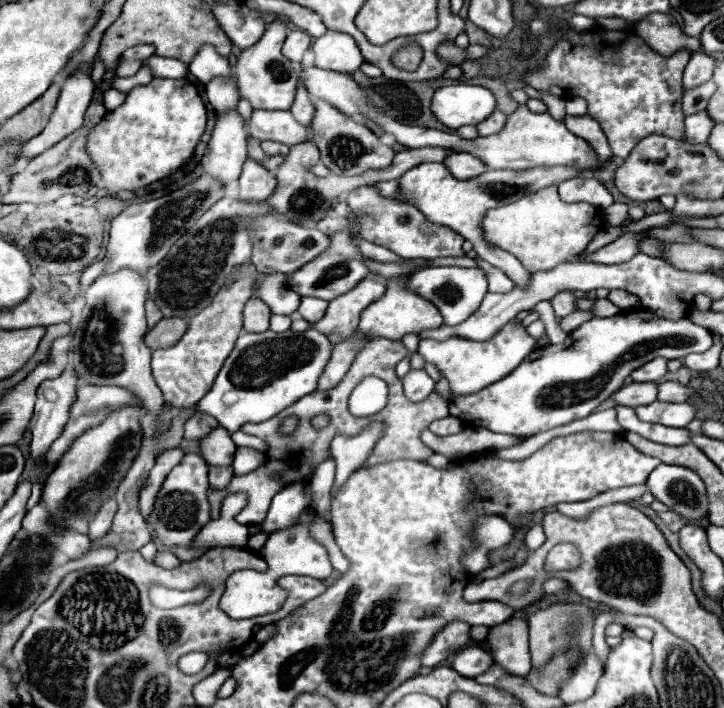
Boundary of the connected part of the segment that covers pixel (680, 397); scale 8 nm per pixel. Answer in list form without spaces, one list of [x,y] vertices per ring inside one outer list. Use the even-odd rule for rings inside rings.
[[[659,382],[657,390],[657,400],[661,402],[683,402],[689,400],[691,394],[695,394],[689,386],[683,386],[679,382]]]

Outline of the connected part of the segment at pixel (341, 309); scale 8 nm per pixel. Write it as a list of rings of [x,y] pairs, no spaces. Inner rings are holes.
[[[363,278],[351,292],[345,292],[343,296],[329,302],[329,308],[325,316],[313,324],[313,328],[319,328],[319,332],[331,336],[331,342],[341,342],[349,338],[359,324],[361,312],[375,300],[379,300],[387,290],[387,284],[371,278]]]

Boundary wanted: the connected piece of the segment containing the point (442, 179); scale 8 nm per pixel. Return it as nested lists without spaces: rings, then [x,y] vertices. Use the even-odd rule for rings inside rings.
[[[423,162],[413,166],[399,178],[399,186],[401,186],[399,200],[415,204],[427,216],[427,220],[449,226],[455,232],[459,232],[465,240],[471,240],[481,260],[503,270],[515,282],[515,286],[525,288],[531,280],[531,274],[519,264],[519,260],[515,260],[515,256],[511,256],[509,252],[503,252],[501,248],[487,244],[483,240],[483,232],[481,232],[483,212],[489,208],[511,204],[529,192],[537,192],[541,188],[561,184],[563,180],[569,180],[581,174],[583,172],[579,172],[575,166],[539,166],[529,170],[489,170],[483,176],[477,176],[475,180],[457,180],[453,178],[453,174],[447,170],[443,162]]]

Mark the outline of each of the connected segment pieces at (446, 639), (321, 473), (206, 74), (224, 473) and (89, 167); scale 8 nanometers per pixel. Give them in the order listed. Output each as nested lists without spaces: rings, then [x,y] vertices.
[[[451,622],[435,636],[433,644],[429,644],[429,648],[423,652],[421,662],[423,662],[423,666],[435,668],[441,662],[445,662],[451,654],[455,654],[457,650],[461,650],[469,644],[473,644],[473,640],[469,636],[469,624]]]
[[[325,460],[317,466],[313,478],[311,478],[311,492],[313,492],[313,502],[311,508],[319,514],[325,514],[327,522],[331,524],[331,514],[329,514],[329,504],[331,504],[331,486],[335,480],[335,462]]]
[[[205,46],[205,48],[201,48],[201,52],[197,52],[193,62],[189,64],[189,70],[203,84],[207,84],[215,76],[231,76],[231,68],[229,68],[227,58],[219,56],[215,52],[215,48],[211,48],[211,46]]]
[[[209,468],[209,482],[215,490],[225,490],[233,478],[233,468]]]
[[[91,104],[87,108],[83,128],[79,128],[73,136],[63,138],[59,144],[55,144],[53,148],[45,150],[41,156],[29,160],[29,164],[25,166],[25,170],[13,174],[9,192],[3,196],[3,204],[23,204],[23,202],[31,202],[31,204],[37,204],[39,206],[39,204],[55,202],[63,194],[77,194],[77,196],[81,196],[91,186],[99,186],[101,174],[99,174],[95,162],[91,160],[91,156],[87,154],[85,144],[87,144],[87,136],[91,132],[91,128],[95,128],[97,122],[105,114],[107,114],[107,110],[103,108],[103,104]]]

